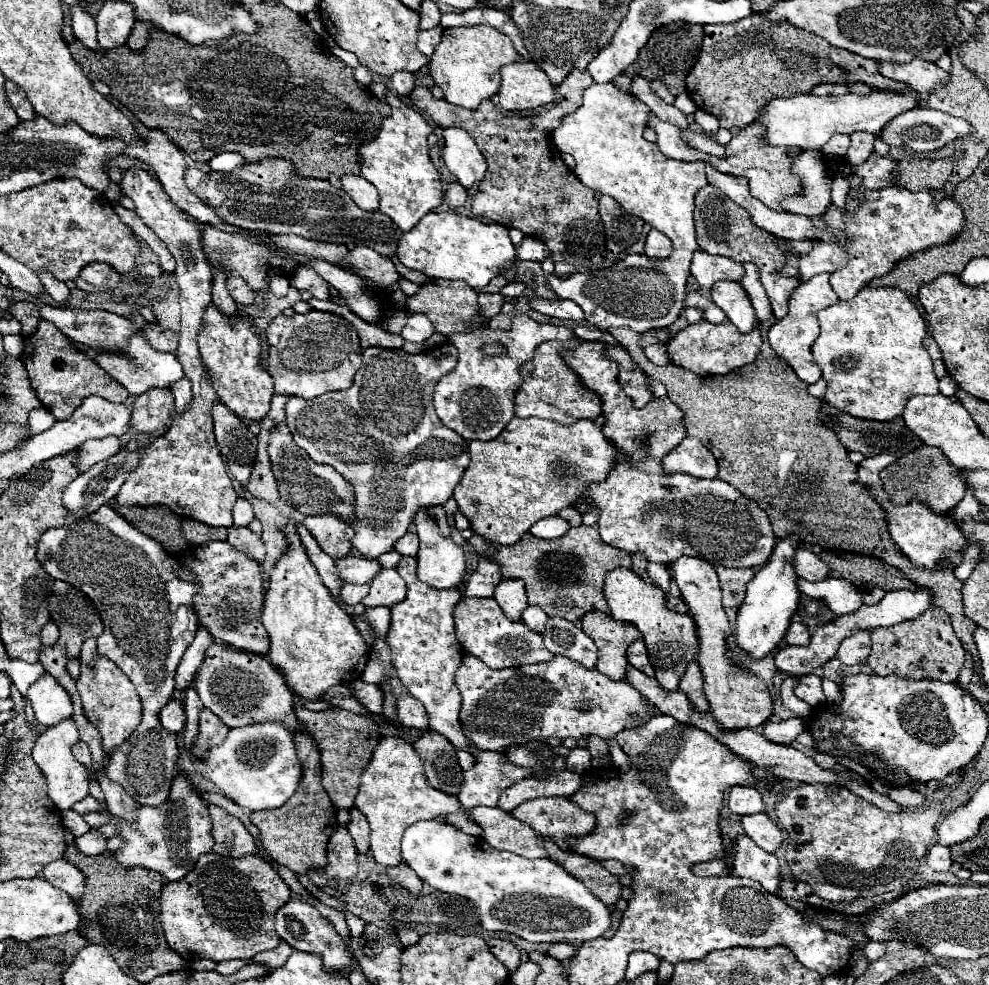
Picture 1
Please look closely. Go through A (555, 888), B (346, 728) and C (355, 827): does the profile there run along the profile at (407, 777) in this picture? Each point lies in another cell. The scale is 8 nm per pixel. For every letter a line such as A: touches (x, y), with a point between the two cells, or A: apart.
A: touches (411, 825)
B: touches (363, 771)
C: touches (367, 823)

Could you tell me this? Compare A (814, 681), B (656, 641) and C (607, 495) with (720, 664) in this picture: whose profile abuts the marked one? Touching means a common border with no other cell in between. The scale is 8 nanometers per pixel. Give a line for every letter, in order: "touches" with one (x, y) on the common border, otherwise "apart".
A: apart
B: touches (695, 631)
C: touches (693, 557)

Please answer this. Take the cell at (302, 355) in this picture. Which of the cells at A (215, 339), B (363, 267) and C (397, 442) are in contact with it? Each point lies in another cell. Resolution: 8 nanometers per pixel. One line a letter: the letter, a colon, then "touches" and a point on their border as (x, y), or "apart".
A: touches (268, 373)
B: apart
C: touches (332, 390)

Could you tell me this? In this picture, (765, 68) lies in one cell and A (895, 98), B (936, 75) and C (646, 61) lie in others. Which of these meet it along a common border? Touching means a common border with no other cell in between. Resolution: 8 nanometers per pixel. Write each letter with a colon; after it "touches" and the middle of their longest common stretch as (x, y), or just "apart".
A: touches (777, 98)
B: touches (892, 79)
C: touches (695, 60)

